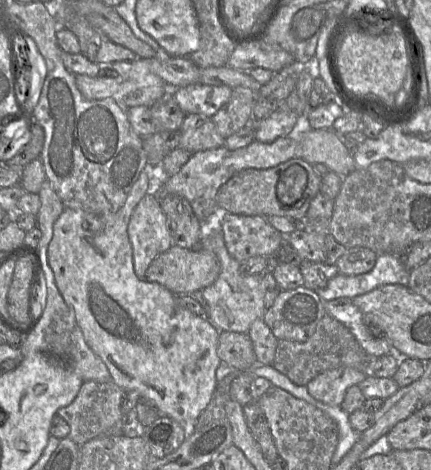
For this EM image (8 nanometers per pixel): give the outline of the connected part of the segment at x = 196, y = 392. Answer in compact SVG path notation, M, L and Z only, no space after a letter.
M147 165L142 170L138 179L133 184L124 205L115 213L97 215L81 209L65 208L54 223L53 237L48 247L48 259L55 276L57 287L65 302L73 309L77 324L82 330L86 343L107 366L115 384L124 391L138 391L142 397L146 397L155 403L162 416L167 416L176 420L184 425L188 431L198 431L194 430L195 422L212 402L218 384L216 380L216 370L221 364L221 360L217 355L220 331L207 317L201 318L187 308L178 305L176 294L157 282L149 282L136 275L134 270L133 250L128 237L128 224L132 212L140 200L153 189L156 183L156 177L158 177L158 169L159 174L161 174L160 167L153 167L152 165Z

